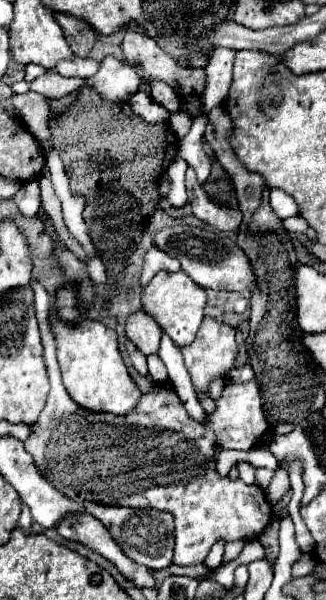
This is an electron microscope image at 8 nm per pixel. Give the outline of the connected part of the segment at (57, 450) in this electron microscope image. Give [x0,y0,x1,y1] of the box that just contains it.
[23,283,269,565]

